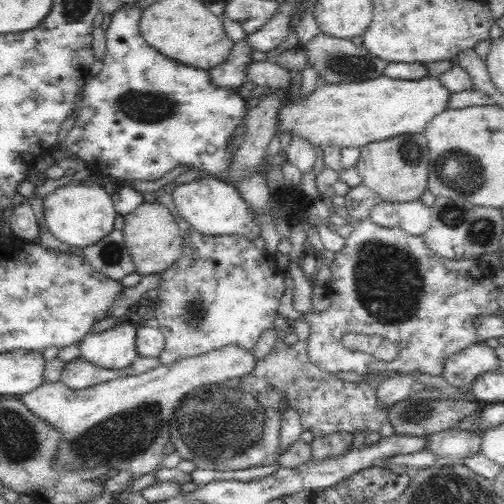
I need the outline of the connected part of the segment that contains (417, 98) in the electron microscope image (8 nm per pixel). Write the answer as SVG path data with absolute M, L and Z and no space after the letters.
M380 75L362 82L319 83L306 98L279 108L277 134L284 140L304 136L314 147L336 145L341 150L360 148L392 136L423 134L428 122L448 109L451 94L438 77L429 75L418 80Z

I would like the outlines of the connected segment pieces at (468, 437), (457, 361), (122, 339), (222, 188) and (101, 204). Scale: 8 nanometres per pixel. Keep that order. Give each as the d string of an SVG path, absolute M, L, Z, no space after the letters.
M452 427L427 436L426 448L439 458L449 457L454 462L474 456L480 451L482 437Z
M493 343L471 344L445 360L441 376L452 386L471 388L479 374L497 370L498 359Z
M128 318L102 332L90 331L79 343L80 357L109 369L129 367L139 356L136 348L138 321Z
M203 177L188 184L176 185L171 196L178 209L180 222L206 236L242 235L252 240L261 234L251 208L240 197L237 188L220 179Z
M68 184L50 192L43 199L45 225L60 241L70 246L86 248L101 241L114 228L114 218L117 212L113 205L112 196L102 185Z

